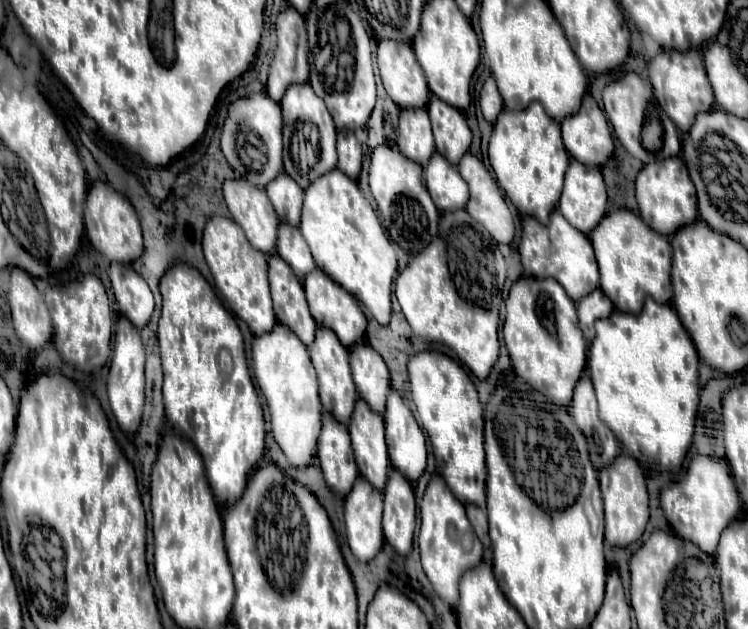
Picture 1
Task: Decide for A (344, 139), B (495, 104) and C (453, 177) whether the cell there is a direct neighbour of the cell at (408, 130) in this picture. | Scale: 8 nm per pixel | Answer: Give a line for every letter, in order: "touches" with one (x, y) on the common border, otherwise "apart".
A: apart
B: apart
C: touches (429, 158)

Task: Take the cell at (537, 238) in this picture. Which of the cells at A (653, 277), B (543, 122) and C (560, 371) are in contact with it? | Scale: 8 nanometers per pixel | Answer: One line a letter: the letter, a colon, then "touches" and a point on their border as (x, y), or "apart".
A: touches (595, 259)
B: touches (538, 219)
C: touches (556, 280)

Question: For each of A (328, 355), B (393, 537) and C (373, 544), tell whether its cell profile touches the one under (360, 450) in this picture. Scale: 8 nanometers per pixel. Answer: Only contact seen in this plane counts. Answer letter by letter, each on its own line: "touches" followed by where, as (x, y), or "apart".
A: touches (352, 411)
B: touches (386, 479)
C: touches (370, 482)

